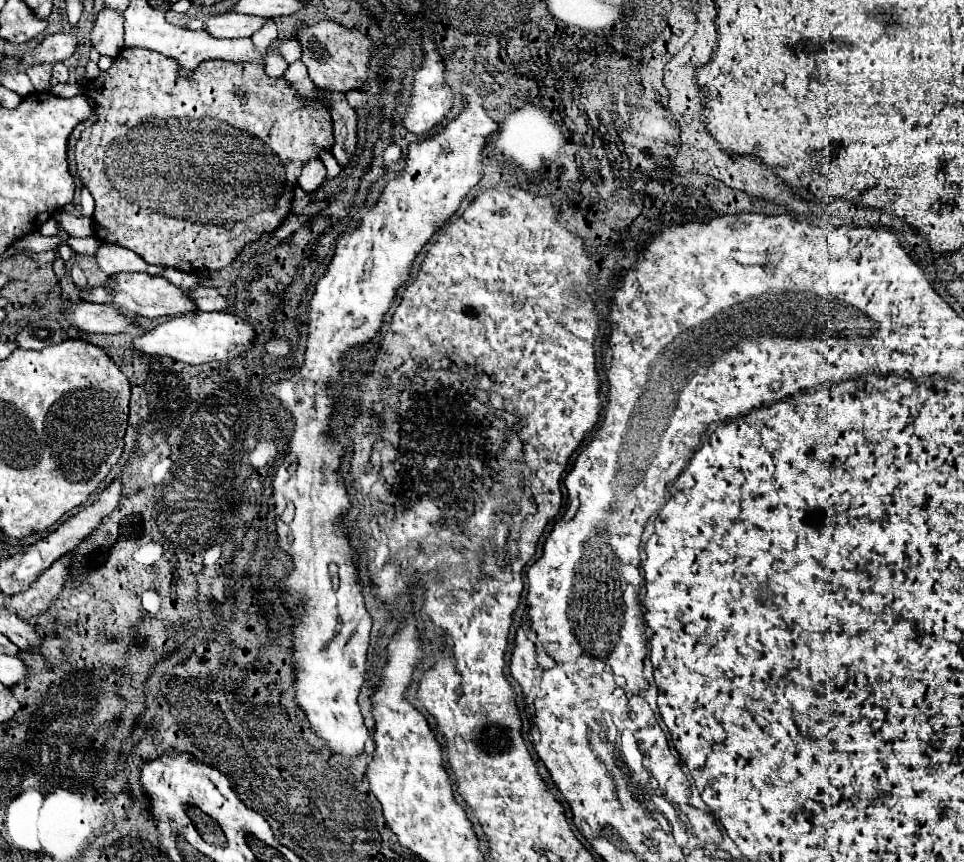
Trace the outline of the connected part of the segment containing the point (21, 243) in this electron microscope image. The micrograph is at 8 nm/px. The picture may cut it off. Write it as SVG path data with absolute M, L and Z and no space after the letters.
M33 232L33 234L27 234L27 236L19 238L19 240L13 242L9 248L11 248L11 250L13 250L13 248L23 248L23 250L31 250L31 252L47 252L47 250L53 250L53 252L55 252L61 244L63 244L63 240L57 238L57 236L47 238L47 236L39 234L39 232Z

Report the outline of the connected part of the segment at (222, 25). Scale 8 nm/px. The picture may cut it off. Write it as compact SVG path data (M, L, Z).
M227 12L209 18L207 32L215 38L251 38L261 26L267 22L267 18L261 16L251 16L251 14L237 14L237 12Z

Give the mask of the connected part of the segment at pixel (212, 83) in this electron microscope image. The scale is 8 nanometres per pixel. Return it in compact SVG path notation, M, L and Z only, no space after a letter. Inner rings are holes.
M123 48L121 54L113 60L113 66L107 72L101 72L99 78L91 82L91 86L87 88L87 96L95 100L97 122L83 130L75 146L75 158L77 158L77 172L83 184L89 188L91 196L95 198L95 214L93 214L95 236L101 242L113 242L113 244L133 250L147 264L173 266L177 270L191 272L191 274L197 274L203 268L221 270L229 266L237 258L237 254L245 248L245 244L257 242L263 234L273 232L291 212L291 198L293 198L293 190L297 188L301 168L309 160L319 158L323 150L331 150L331 146L335 144L331 112L325 108L325 96L321 96L321 90L315 90L313 94L309 94L303 106L293 86L285 78L269 78L261 62L205 60L197 68L195 78L185 80L185 78L177 78L177 64L165 58L163 54L157 54L145 48ZM237 86L247 90L245 100L233 96L233 88Z

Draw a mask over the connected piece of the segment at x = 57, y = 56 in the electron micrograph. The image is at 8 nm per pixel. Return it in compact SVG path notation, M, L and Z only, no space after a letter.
M51 34L39 44L35 50L31 50L27 56L23 56L19 70L27 70L33 62L61 62L67 60L77 46L75 34Z

